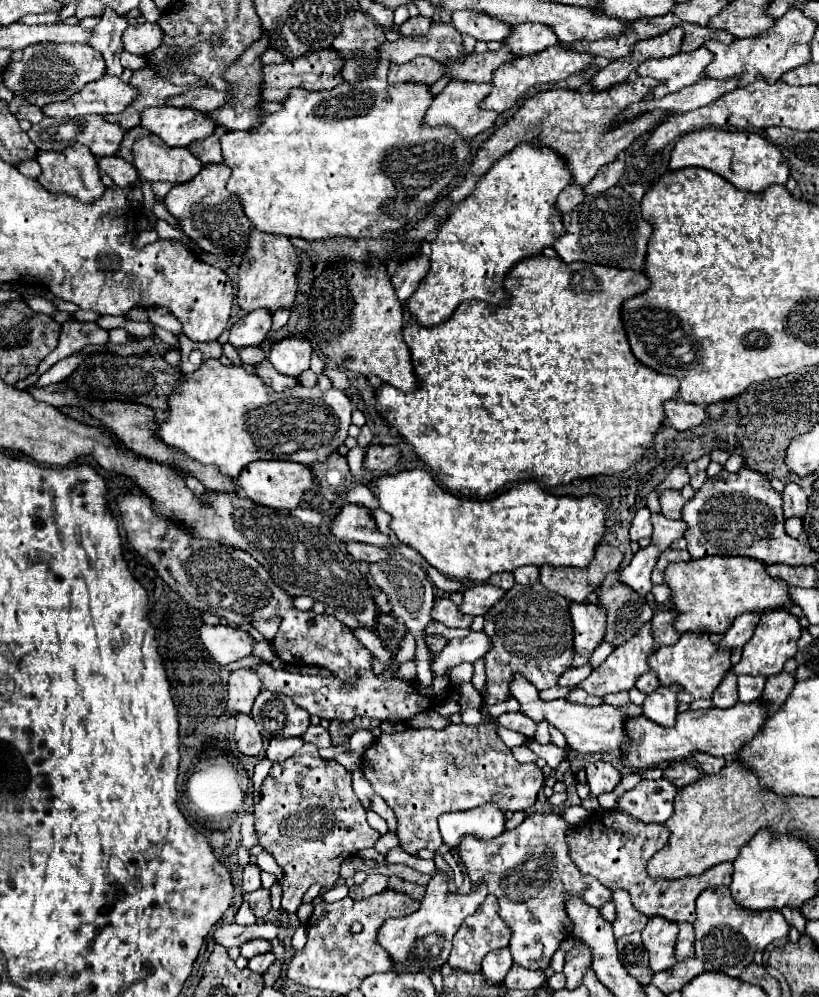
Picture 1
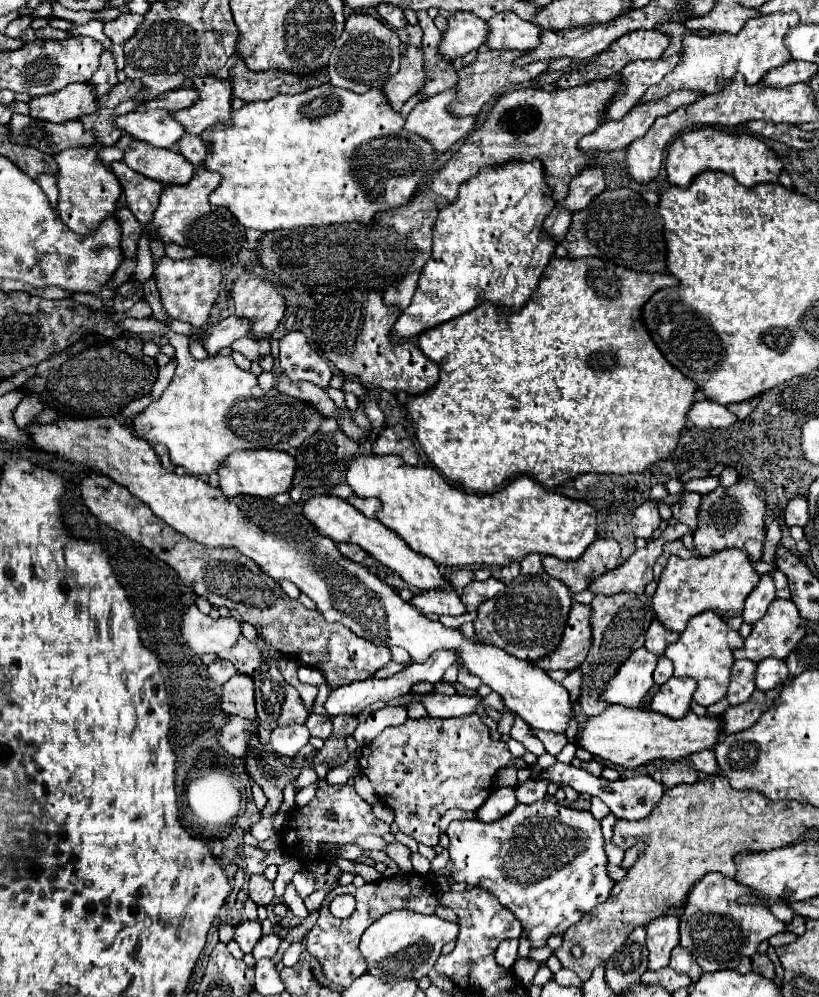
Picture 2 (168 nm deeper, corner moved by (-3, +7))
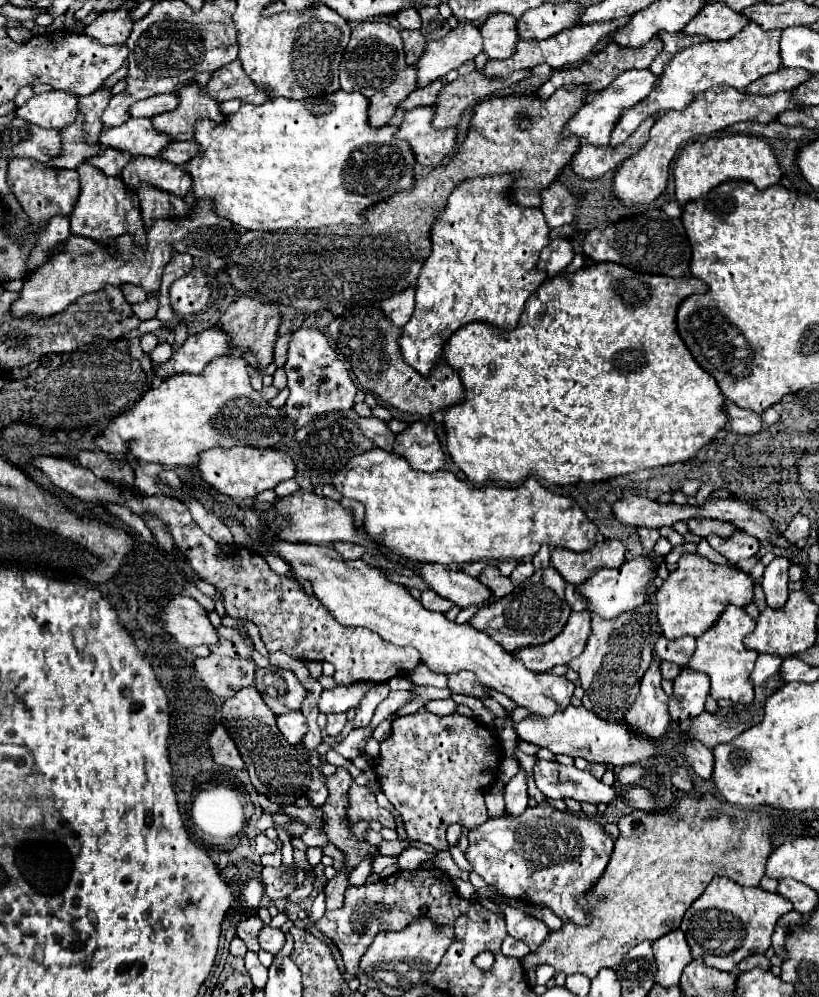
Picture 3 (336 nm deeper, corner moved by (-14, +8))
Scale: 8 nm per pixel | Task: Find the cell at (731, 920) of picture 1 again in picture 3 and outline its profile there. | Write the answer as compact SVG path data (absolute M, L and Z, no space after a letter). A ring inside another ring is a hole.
M716 876L700 898L686 910L682 930L686 934L692 958L700 958L706 966L732 972L740 960L750 954L764 954L770 948L770 938L780 916L792 910L792 904L782 894L772 894L760 886L746 888L738 882Z

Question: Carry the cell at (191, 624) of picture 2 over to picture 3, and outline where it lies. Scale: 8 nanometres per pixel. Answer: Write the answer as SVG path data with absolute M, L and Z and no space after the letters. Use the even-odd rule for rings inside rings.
M174 596L174 600L166 604L162 620L166 632L184 648L200 644L212 646L218 642L218 630L212 626L208 612L190 596Z

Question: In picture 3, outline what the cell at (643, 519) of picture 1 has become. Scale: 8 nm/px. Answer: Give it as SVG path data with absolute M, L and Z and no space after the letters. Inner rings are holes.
M638 528L638 534L640 534L640 540L642 540L646 550L652 550L656 540L660 538L660 530L658 528Z

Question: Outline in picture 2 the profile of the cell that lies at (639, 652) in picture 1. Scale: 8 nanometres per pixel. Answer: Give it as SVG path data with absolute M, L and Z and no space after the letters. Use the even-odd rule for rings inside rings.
M637 649L619 669L619 673L607 683L607 689L601 693L603 699L607 703L617 703L617 705L623 705L623 707L631 707L631 709L645 709L647 703L645 703L645 697L649 693L649 689L653 687L653 669L655 669L655 663L657 663L657 655L649 653L647 649Z

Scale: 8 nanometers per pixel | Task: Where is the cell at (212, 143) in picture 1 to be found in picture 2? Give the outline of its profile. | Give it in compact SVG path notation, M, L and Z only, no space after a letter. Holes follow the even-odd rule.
M187 133L187 135L183 135L183 137L179 139L177 151L179 151L183 157L187 157L187 161L191 161L193 165L201 165L203 153L207 153L207 145L201 141L199 135L191 137L191 135Z

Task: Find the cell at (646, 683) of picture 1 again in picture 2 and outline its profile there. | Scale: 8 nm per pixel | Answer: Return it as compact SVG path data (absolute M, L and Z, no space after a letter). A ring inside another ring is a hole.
M663 655L663 657L659 657L659 659L657 659L655 673L653 673L655 683L657 683L657 685L663 685L671 675L673 675L673 663L671 663L665 655Z

